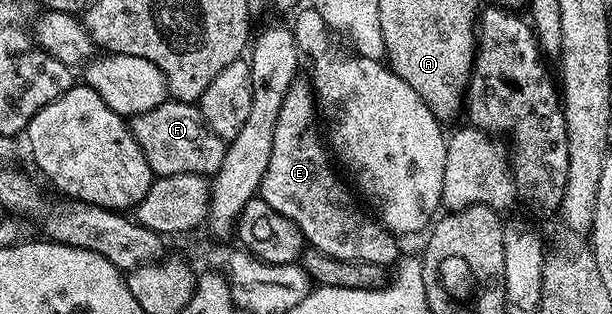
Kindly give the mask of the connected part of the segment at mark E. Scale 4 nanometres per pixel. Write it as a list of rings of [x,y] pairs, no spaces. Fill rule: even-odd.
[[[293,81],[291,88],[287,88],[287,96],[283,96],[283,108],[279,108],[279,120],[275,120],[275,140],[271,140],[271,158],[267,163],[267,170],[263,172],[259,196],[268,206],[275,208],[279,216],[287,216],[287,220],[295,223],[312,249],[327,256],[335,256],[339,260],[392,267],[399,258],[398,239],[393,231],[385,229],[376,217],[368,218],[353,207],[353,198],[349,195],[348,188],[337,179],[337,174],[333,171],[334,163],[331,161],[330,151],[323,145],[322,135],[321,138],[317,135],[319,110],[315,105],[312,85],[308,81],[301,81]]]

